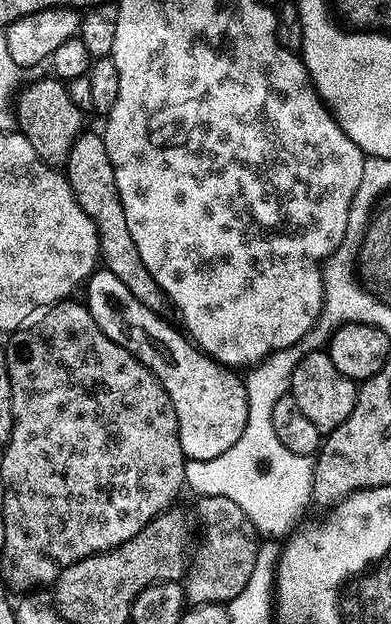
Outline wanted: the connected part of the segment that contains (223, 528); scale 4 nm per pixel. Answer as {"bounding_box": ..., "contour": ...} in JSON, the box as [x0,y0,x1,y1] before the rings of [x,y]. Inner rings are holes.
{"bounding_box":[183,495,259,606],"contour":[[[211,495],[209,497],[198,497],[197,518],[201,521],[201,547],[197,551],[192,551],[187,562],[187,569],[183,579],[183,589],[186,599],[193,606],[212,606],[214,604],[228,604],[243,592],[247,585],[247,580],[251,580],[251,572],[255,568],[255,560],[259,553],[259,535],[256,527],[247,518],[247,512],[243,512],[232,500],[227,500],[224,496]]]}

